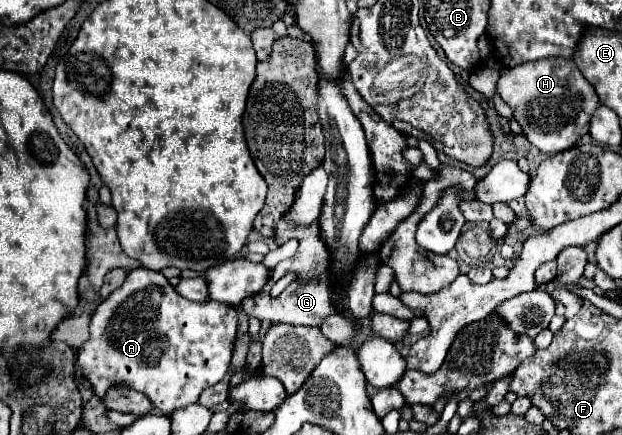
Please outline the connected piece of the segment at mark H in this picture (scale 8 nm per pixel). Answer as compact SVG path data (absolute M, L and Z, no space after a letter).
M539 59L503 69L499 71L497 91L513 109L513 117L519 121L523 135L541 153L561 153L573 147L589 133L589 121L599 107L593 85L581 75L573 61L565 59Z

